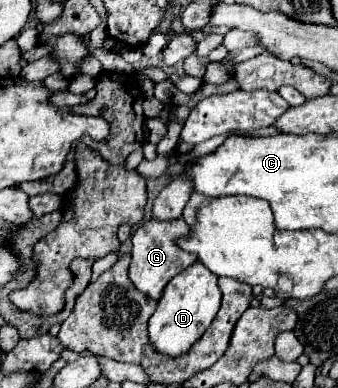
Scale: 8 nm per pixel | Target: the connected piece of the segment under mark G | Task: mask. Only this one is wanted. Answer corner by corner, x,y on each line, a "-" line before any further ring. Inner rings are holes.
149,219
145,223
141,223
131,241
133,241
133,251
131,251
131,265
129,265
129,279
135,285
137,291
141,291
143,295
151,297
151,299
159,299
165,285
171,281
171,277
175,277
179,273
179,267
185,269
191,263
197,261
197,257
193,253
187,253
183,249
179,249
179,245
175,243
177,237
183,237
189,231
187,223
183,219
175,219
175,221
159,221
159,219

